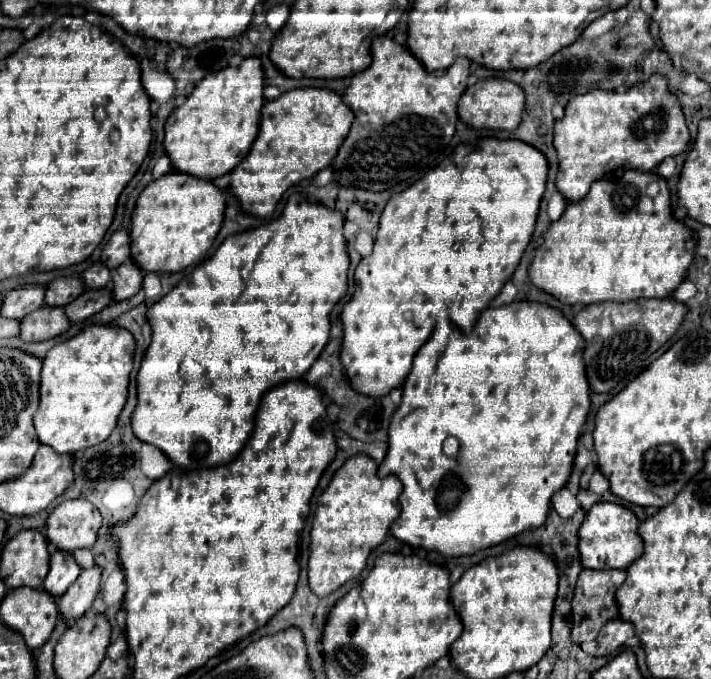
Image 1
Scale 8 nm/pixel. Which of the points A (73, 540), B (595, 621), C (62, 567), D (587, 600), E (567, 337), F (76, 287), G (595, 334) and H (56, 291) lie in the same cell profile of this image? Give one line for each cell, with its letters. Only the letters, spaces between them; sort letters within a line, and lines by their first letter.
A
B D
C
E
F H
G

